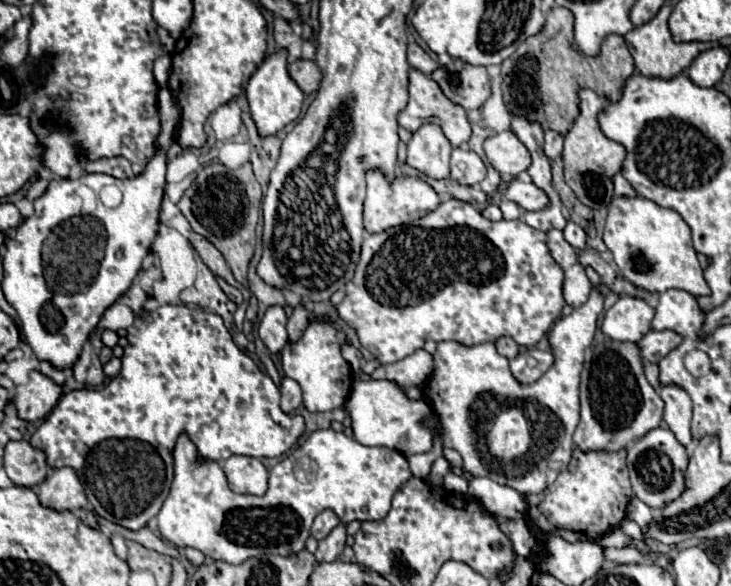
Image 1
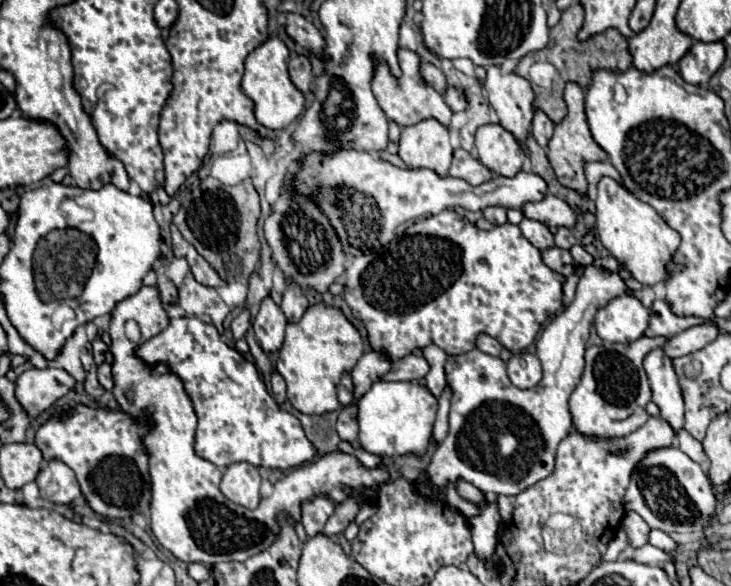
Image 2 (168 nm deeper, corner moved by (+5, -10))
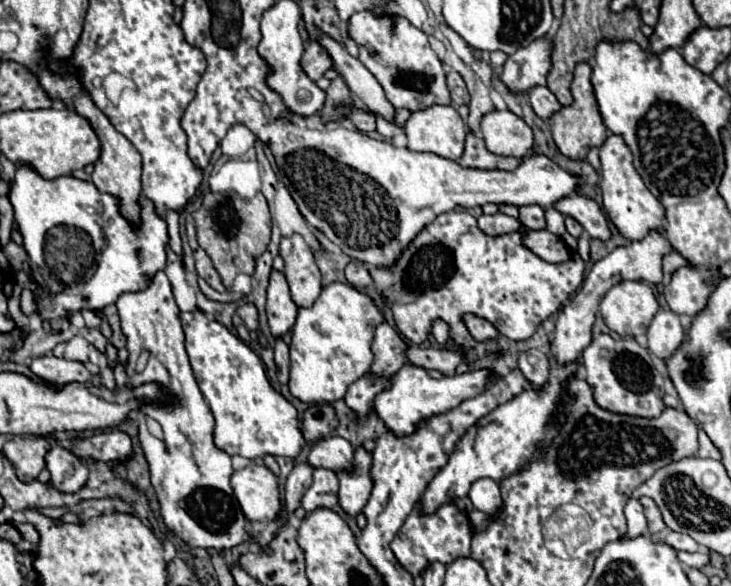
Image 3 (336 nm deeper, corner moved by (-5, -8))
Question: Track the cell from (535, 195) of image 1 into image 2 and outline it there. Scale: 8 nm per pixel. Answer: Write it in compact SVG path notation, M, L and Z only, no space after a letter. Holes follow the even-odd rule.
M551 192L545 194L543 200L539 202L529 202L525 204L525 208L521 208L523 216L529 220L537 220L545 226L567 226L571 228L575 224L575 214L569 208L569 204L565 204L561 198L553 196Z

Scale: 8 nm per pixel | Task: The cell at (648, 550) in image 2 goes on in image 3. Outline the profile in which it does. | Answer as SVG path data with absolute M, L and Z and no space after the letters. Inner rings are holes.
M679 552L679 560L685 562L685 566L693 566L693 568L703 568L709 564L709 554L707 552Z

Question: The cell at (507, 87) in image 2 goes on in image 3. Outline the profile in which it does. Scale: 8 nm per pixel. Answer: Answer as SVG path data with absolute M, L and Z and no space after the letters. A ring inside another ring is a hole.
M543 36L511 54L503 66L501 80L513 92L525 92L531 86L545 84L551 70L553 44Z

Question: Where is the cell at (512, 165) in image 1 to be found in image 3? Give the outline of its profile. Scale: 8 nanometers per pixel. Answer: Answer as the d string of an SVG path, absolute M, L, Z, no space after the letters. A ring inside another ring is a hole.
M493 110L481 118L487 148L499 156L525 158L533 146L533 132L523 118L511 110Z

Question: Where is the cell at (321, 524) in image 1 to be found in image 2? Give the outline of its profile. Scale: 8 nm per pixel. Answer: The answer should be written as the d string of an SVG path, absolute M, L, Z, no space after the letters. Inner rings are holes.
M317 496L313 502L303 504L303 526L309 538L317 536L323 532L325 520L329 520L329 516L335 512L335 504L331 500L327 500L325 496Z

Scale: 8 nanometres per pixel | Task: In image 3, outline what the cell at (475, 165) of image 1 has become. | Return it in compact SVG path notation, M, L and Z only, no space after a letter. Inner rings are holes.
M467 134L463 156L459 158L459 164L465 168L481 168L481 170L515 170L523 160L511 158L511 156L497 156L491 154L479 134Z

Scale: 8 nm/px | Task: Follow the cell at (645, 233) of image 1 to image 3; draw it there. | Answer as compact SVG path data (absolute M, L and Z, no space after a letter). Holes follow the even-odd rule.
M609 134L607 140L599 146L601 156L601 192L603 192L603 206L617 226L617 230L629 240L641 240L649 230L661 230L665 208L661 202L647 190L639 172L633 166L633 154L629 146L623 142L621 134Z

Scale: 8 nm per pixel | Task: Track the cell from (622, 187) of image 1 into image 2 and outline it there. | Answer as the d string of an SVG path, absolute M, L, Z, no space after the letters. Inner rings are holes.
M591 162L591 164L585 164L585 176L587 176L589 184L593 184L593 186L597 186L597 180L601 180L601 176L613 176L613 180L617 180L621 184L621 176L611 166L611 162Z

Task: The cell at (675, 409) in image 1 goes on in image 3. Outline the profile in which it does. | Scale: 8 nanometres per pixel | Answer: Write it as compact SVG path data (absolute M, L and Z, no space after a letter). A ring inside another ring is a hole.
M659 310L647 328L647 340L649 348L655 356L659 356L663 362L673 354L673 350L679 348L683 342L683 328L679 322L679 316L671 310Z

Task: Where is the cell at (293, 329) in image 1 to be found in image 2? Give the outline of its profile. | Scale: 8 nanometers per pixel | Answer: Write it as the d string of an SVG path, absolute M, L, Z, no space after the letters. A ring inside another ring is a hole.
M287 280L287 292L283 294L283 302L281 302L281 310L285 314L285 318L291 322L291 324L297 324L301 320L301 316L305 314L307 310L307 298L303 296L301 288L297 288L293 282Z

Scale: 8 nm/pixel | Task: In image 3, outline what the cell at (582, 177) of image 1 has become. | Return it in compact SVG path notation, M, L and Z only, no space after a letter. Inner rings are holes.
M579 62L575 68L575 78L571 82L571 94L573 94L573 104L571 106L561 106L559 112L555 112L547 122L553 132L553 140L557 148L573 158L573 160L583 160L593 146L601 146L607 138L607 126L603 124L595 92L591 86L591 66L587 62Z

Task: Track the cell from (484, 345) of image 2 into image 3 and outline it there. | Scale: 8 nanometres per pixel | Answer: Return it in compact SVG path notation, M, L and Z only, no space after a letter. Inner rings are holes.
M463 314L463 322L475 340L483 342L483 340L491 340L491 338L499 336L497 328L491 322L487 322L485 318L479 318L475 314Z

